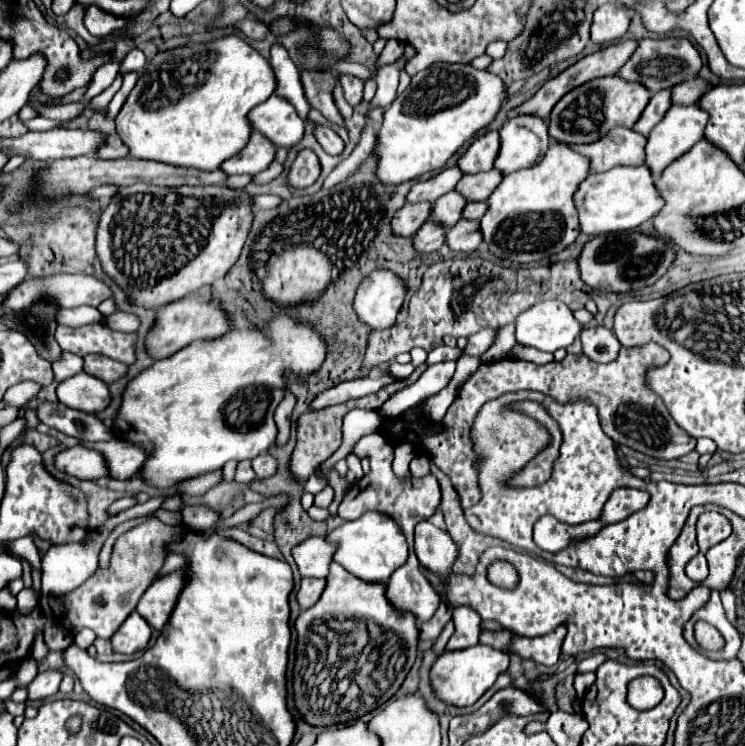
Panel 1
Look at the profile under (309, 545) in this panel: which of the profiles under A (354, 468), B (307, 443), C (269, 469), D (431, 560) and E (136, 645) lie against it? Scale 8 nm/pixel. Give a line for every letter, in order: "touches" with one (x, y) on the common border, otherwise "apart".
A: apart
B: apart
C: apart
D: apart
E: apart

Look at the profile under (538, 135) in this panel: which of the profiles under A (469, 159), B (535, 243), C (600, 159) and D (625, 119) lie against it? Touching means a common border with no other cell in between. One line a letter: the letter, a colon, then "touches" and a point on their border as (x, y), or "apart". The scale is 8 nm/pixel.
A: touches (498, 149)
B: touches (530, 166)
C: apart
D: touches (548, 131)

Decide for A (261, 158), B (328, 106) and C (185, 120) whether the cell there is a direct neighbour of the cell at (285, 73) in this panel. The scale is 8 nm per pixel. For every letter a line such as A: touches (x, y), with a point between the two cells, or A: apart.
A: apart
B: touches (303, 91)
C: touches (274, 75)

